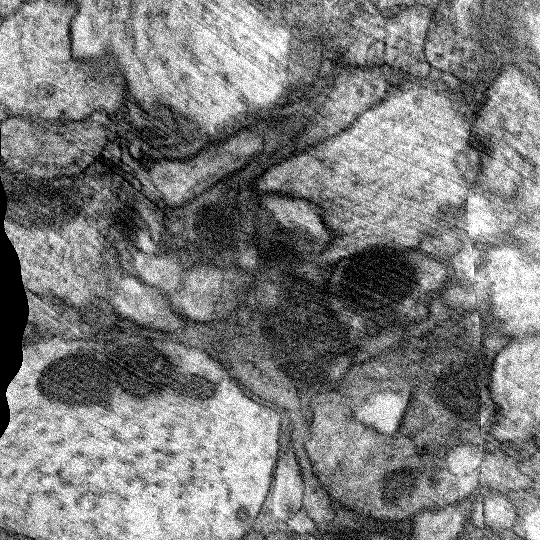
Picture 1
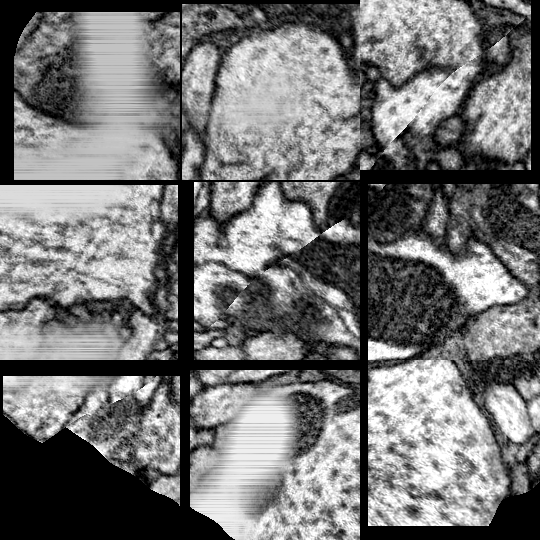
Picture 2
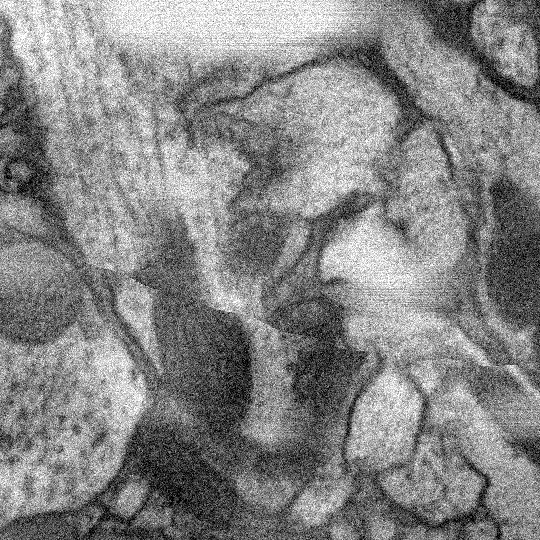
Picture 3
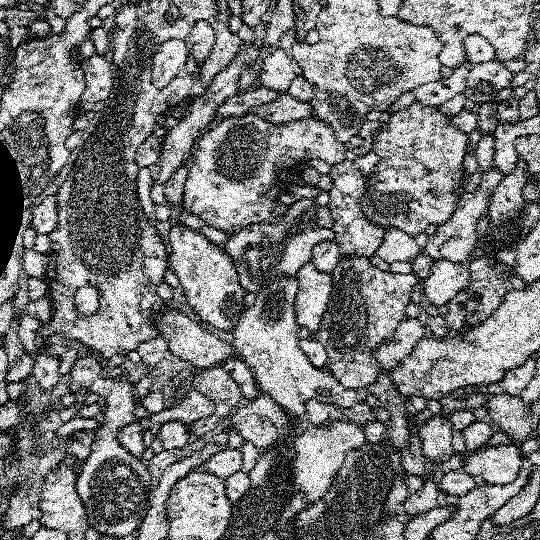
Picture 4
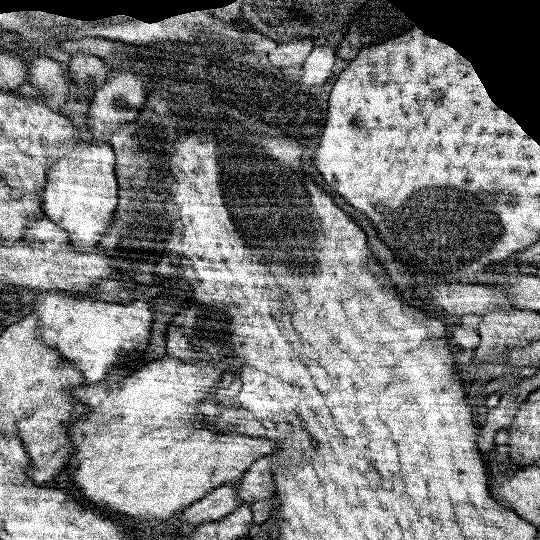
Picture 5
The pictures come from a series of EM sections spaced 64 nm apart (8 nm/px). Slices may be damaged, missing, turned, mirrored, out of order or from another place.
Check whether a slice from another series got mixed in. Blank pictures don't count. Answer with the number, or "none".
4

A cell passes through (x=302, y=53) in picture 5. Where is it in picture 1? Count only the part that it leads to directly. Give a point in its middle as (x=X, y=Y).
(x=302, y=522)

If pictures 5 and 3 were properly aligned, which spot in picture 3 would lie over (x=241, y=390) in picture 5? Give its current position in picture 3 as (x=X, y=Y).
(x=245, y=174)

